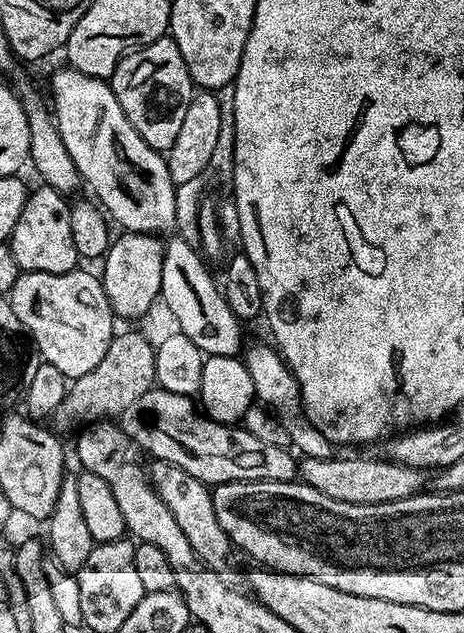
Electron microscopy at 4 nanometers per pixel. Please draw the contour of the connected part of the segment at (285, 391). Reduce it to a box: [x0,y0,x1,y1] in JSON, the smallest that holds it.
[242,342,334,459]

